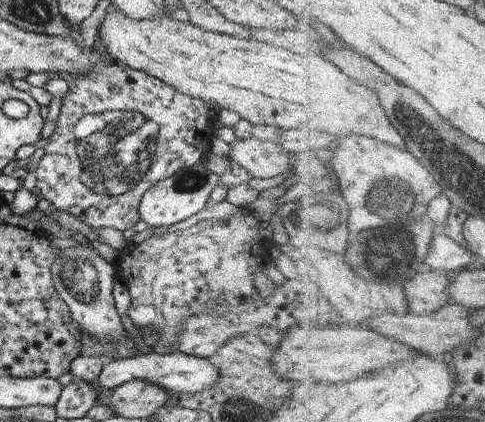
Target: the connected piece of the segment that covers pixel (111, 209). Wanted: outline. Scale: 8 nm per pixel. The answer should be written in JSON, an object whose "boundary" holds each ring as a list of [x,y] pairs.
{"boundary":[[[122,61],[113,62],[95,71],[95,73],[83,74],[82,77],[70,78],[68,81],[68,89],[61,101],[59,114],[57,116],[56,128],[52,132],[49,140],[43,147],[44,154],[34,166],[36,173],[35,192],[37,196],[47,199],[58,211],[67,213],[83,221],[90,228],[112,227],[118,231],[126,231],[140,221],[138,206],[143,193],[158,184],[158,182],[170,177],[178,169],[191,166],[198,160],[202,160],[204,153],[200,144],[200,134],[204,129],[204,139],[210,135],[210,119],[215,118],[213,110],[204,104],[204,101],[195,97],[188,97],[186,94],[180,93],[177,89],[170,87],[167,83],[160,81],[157,77],[152,77],[148,73],[144,73],[138,69],[128,67]]]}

